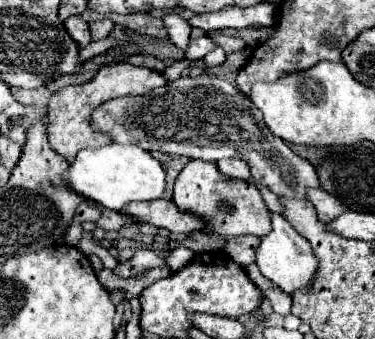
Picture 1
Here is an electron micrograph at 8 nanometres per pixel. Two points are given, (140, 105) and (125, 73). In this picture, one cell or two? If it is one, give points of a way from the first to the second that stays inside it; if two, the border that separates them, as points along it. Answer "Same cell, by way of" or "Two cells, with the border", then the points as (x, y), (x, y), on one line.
Two cells, with the border (111, 143), (109, 136), (91, 128), (90, 117), (93, 110), (112, 99), (148, 94), (151, 90), (164, 86), (168, 82)

